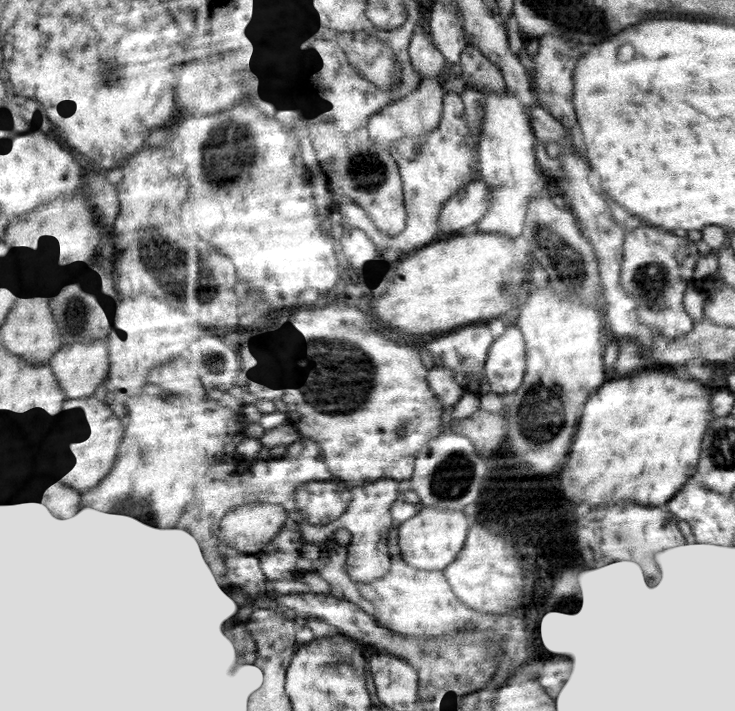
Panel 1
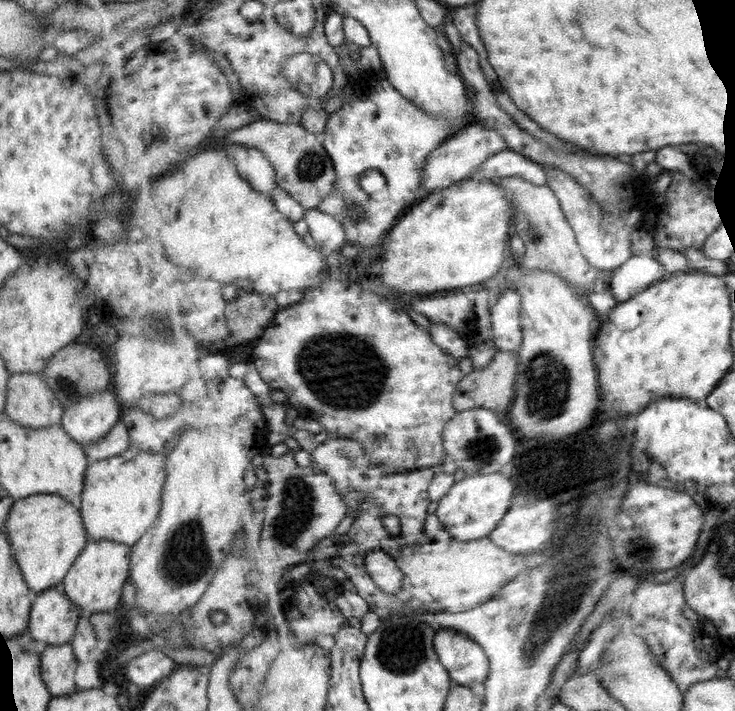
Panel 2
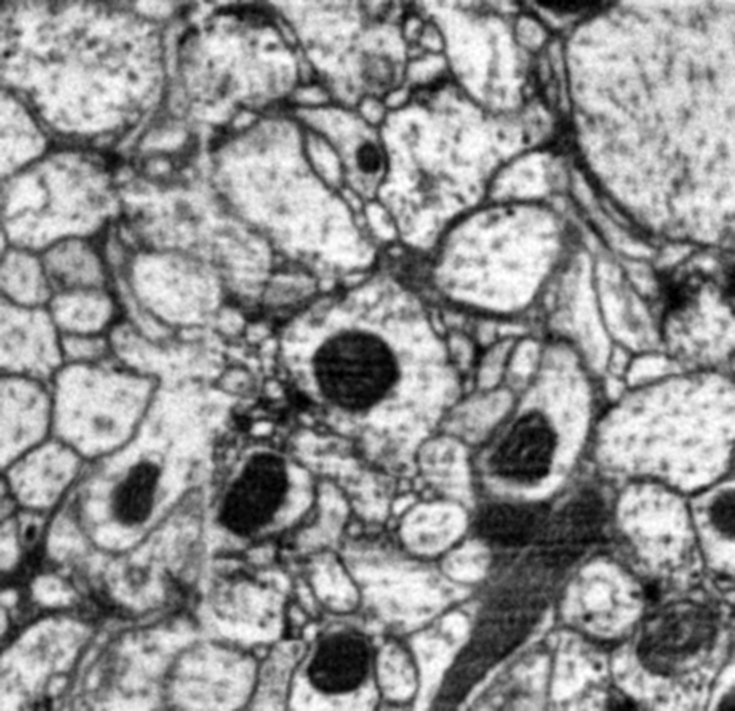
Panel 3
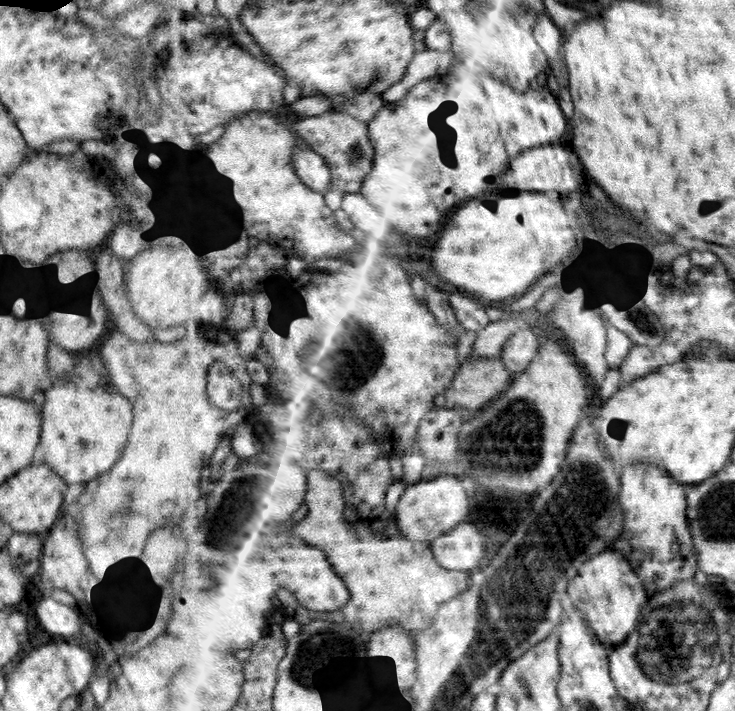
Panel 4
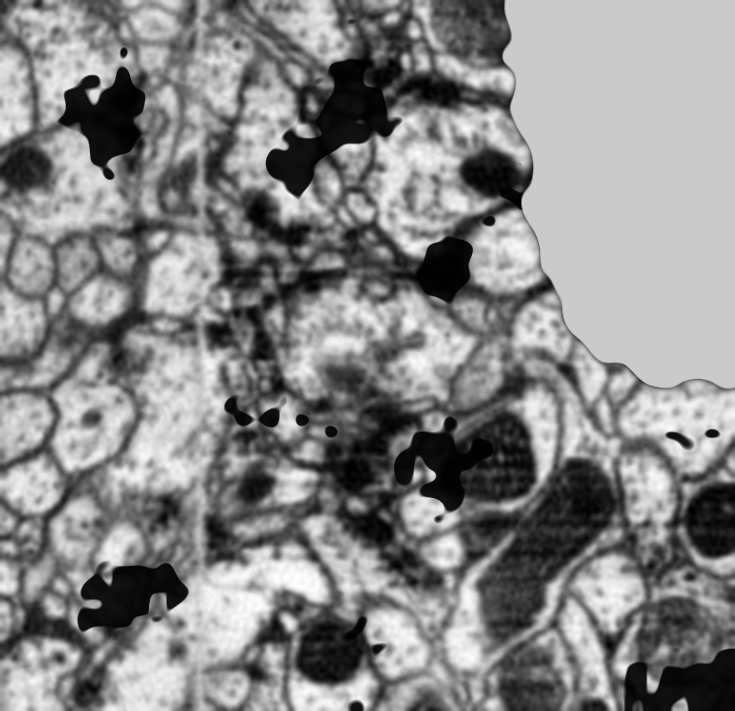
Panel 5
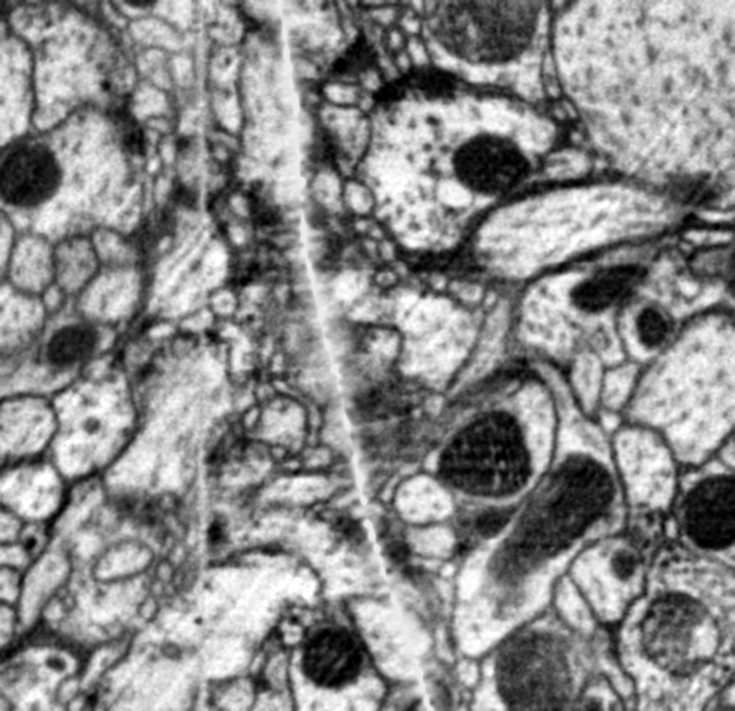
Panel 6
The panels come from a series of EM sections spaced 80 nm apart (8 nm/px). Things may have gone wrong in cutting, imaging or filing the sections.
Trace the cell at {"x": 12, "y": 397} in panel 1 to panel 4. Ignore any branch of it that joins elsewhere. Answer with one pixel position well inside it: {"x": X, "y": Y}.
{"x": 6, "y": 355}

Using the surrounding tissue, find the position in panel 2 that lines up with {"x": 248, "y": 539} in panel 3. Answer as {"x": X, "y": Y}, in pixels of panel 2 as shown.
{"x": 296, "y": 549}

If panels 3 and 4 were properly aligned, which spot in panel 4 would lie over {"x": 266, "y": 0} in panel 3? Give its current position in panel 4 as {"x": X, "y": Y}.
{"x": 243, "y": 21}

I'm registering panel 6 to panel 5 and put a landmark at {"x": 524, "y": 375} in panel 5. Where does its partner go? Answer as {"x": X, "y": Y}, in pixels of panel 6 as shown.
{"x": 523, "y": 368}

